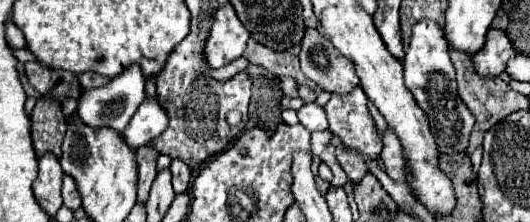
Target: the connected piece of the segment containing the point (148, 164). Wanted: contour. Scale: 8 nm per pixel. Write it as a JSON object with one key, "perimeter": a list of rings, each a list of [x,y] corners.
{"perimeter":[[[148,144],[142,146],[136,152],[138,158],[138,202],[144,204],[148,200],[148,192],[152,186],[152,180],[156,178],[156,150],[152,150]]]}

